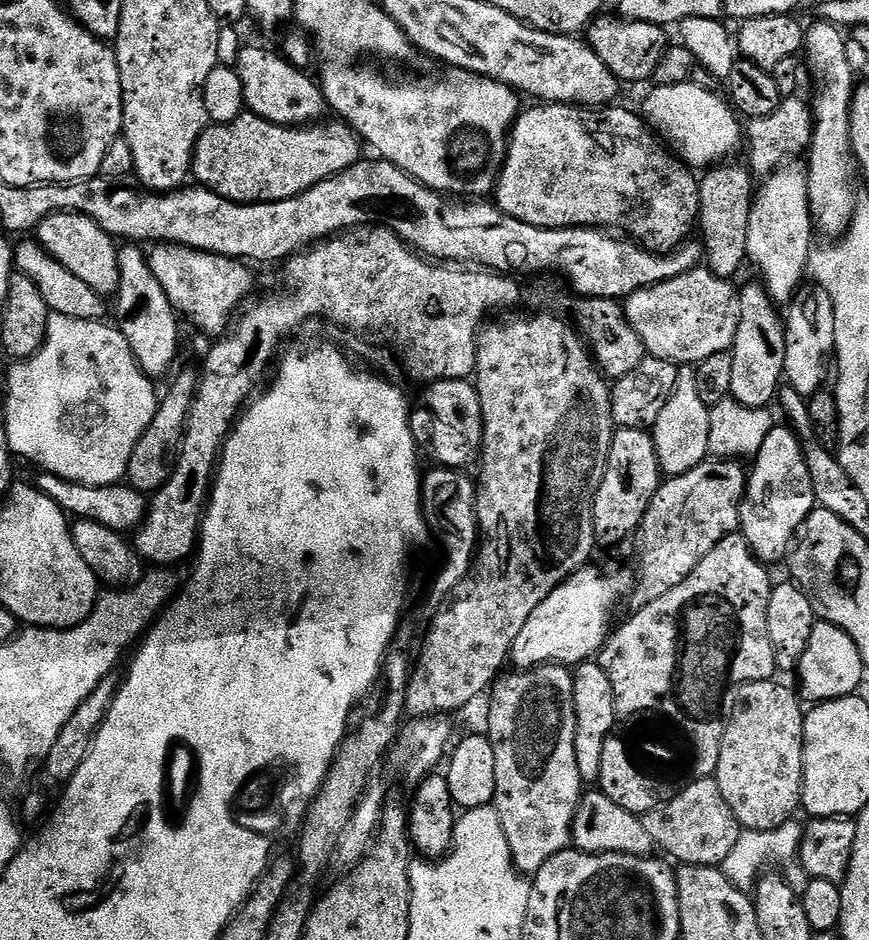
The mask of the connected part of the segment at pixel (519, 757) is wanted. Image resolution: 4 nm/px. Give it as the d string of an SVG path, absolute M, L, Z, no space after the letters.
M539 664L537 668L517 671L516 676L504 674L497 679L490 689L492 701L488 704L488 729L486 735L494 746L494 780L496 782L496 799L494 807L498 818L502 818L502 830L506 834L506 842L510 842L512 861L521 874L535 874L554 854L565 851L572 844L572 823L580 805L580 797L586 791L584 779L578 774L578 754L574 754L574 736L576 734L576 706L574 702L574 688L576 678L571 667L563 664Z

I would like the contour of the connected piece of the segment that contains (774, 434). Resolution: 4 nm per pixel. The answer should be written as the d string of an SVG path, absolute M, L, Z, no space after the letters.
M773 426L766 442L762 442L762 450L754 457L756 465L748 472L748 486L740 504L739 531L756 557L768 566L778 563L787 552L789 555L804 520L816 506L803 444L791 427L782 426Z

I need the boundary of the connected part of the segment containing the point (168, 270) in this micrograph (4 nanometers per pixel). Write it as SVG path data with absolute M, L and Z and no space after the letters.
M160 242L153 248L156 249L148 252L148 265L154 270L154 278L162 282L162 290L166 290L166 298L170 298L177 313L184 318L189 316L193 326L201 328L211 338L219 338L229 331L234 317L241 311L240 303L256 284L248 269L251 267L242 260L183 248L181 244Z

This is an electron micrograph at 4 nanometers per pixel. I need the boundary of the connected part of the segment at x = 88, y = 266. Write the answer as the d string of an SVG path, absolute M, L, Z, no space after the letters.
M56 212L34 229L34 236L55 260L70 270L70 274L82 278L90 290L105 298L115 293L120 281L118 244L109 232L100 228L98 222L83 216L81 212Z

